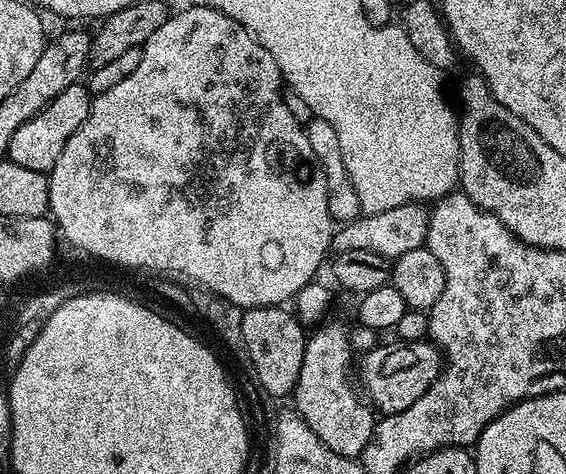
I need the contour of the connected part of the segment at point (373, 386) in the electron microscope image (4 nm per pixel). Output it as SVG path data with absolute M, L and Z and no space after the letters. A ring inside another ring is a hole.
M397 341L393 345L377 345L361 361L361 385L364 396L378 414L407 411L431 383L441 374L443 358L432 341Z

